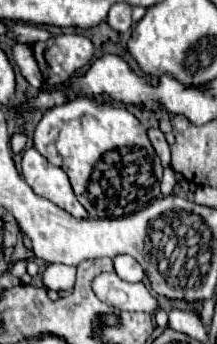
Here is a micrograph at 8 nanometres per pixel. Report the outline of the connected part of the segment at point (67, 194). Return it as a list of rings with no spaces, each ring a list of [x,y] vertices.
[[[35,147],[23,151],[21,159],[21,173],[27,185],[41,197],[53,201],[57,207],[65,209],[73,217],[87,217],[87,211],[77,201],[71,183],[59,167],[49,163]]]

